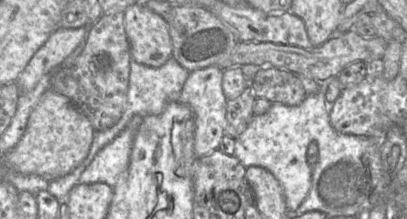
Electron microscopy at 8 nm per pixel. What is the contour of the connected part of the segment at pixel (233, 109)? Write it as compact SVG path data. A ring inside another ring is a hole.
M248 88L234 99L227 100L225 135L237 139L253 118L255 95Z

